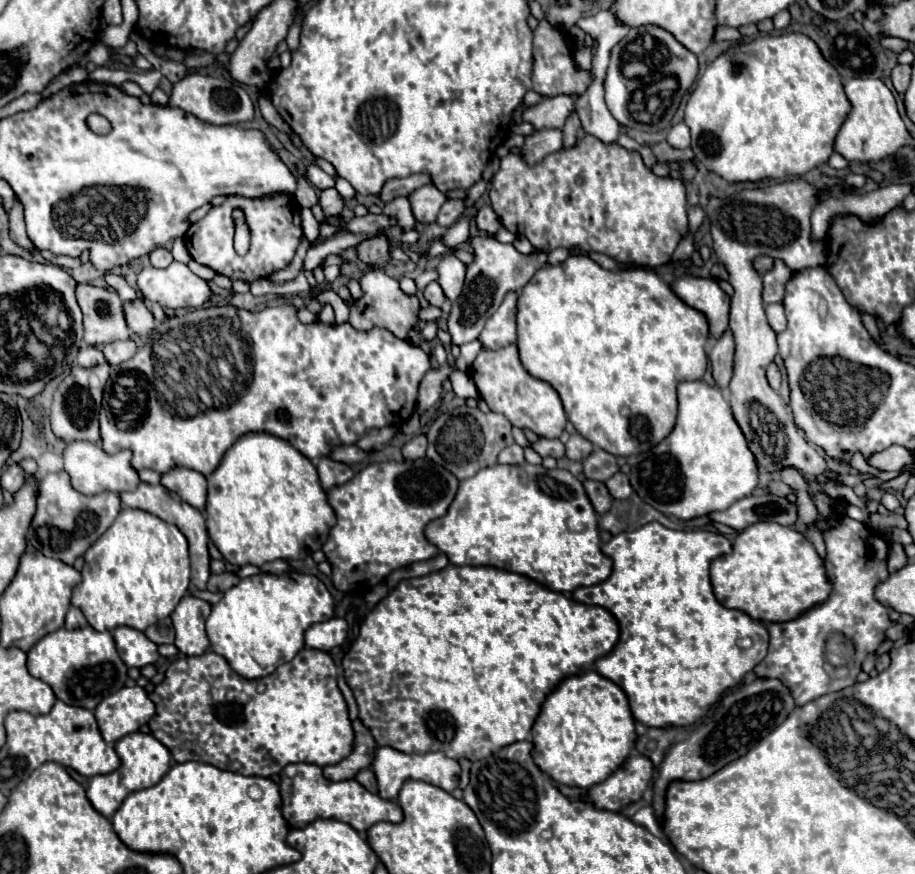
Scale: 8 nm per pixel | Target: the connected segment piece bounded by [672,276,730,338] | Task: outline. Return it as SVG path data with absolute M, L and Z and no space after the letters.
M680 276L672 282L672 290L688 306L706 314L710 324L710 336L718 338L724 334L724 330L728 328L730 298L716 284L716 280L698 276Z

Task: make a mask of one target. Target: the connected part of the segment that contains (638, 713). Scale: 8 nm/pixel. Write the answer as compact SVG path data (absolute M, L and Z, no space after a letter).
M650 522L638 530L612 536L612 540L602 546L602 552L614 560L610 578L596 586L578 588L572 594L576 602L610 610L620 624L620 642L610 654L596 662L596 672L616 682L626 692L638 722L656 728L694 724L714 702L718 702L724 690L736 686L756 664L760 664L768 648L766 626L740 610L724 608L712 592L708 574L710 562L732 552L730 540L718 532L670 530L658 522Z

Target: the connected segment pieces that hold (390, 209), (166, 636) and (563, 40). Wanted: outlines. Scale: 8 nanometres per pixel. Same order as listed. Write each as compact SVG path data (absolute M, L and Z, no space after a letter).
M398 196L396 200L388 202L384 206L384 214L388 216L396 216L398 220L398 226L402 228L414 228L414 216L412 216L412 210L410 210L410 202L406 196Z
M164 618L156 624L152 624L150 628L144 630L144 634L156 642L156 644L172 644L174 642L174 628L172 628L172 620Z
M540 20L534 30L534 66L532 66L532 90L540 96L582 96L592 84L592 70L582 70L576 66L572 56L570 36L554 28L548 20Z

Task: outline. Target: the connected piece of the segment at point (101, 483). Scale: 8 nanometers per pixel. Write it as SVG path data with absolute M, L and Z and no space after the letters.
M80 440L80 442L72 442L66 446L64 470L70 474L72 486L86 496L94 496L94 494L100 494L104 490L112 490L112 492L120 494L120 492L132 490L140 484L140 478L138 478L136 470L132 468L130 458L132 458L132 452L128 452L128 450L120 450L116 454L106 454L100 444Z

